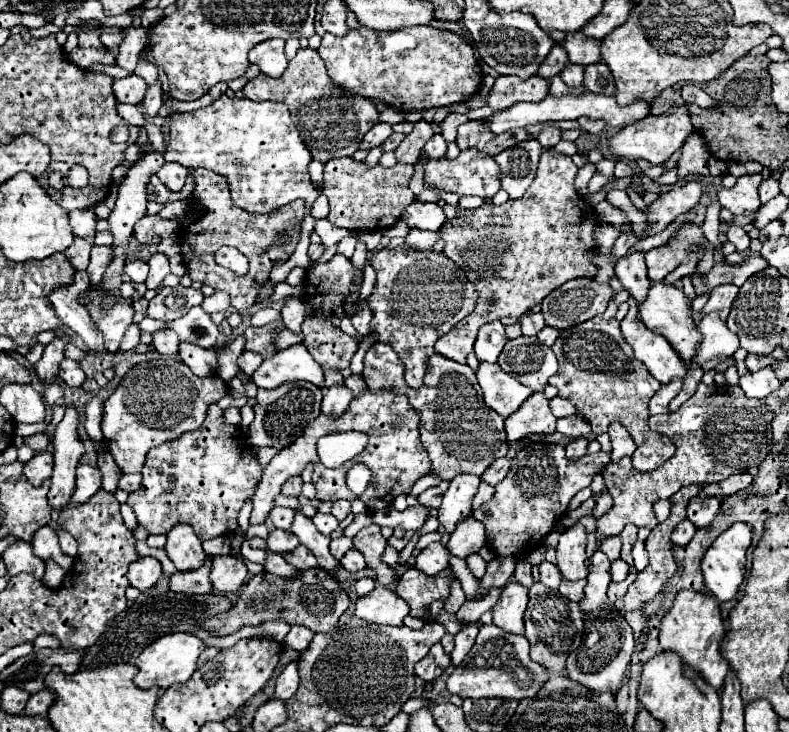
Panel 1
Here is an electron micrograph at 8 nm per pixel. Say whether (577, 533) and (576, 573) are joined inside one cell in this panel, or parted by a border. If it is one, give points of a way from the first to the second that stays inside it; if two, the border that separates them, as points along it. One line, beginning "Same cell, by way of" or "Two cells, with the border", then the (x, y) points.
Same cell, by way of (566, 552), (569, 568)

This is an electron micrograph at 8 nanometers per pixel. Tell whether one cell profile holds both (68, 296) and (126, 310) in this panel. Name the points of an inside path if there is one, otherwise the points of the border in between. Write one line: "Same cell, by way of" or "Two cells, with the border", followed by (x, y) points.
Two cells, with the border (91, 290), (81, 294), (79, 302), (84, 304), (88, 313), (92, 316), (93, 324), (96, 324), (96, 327), (103, 333), (104, 347), (107, 351)

